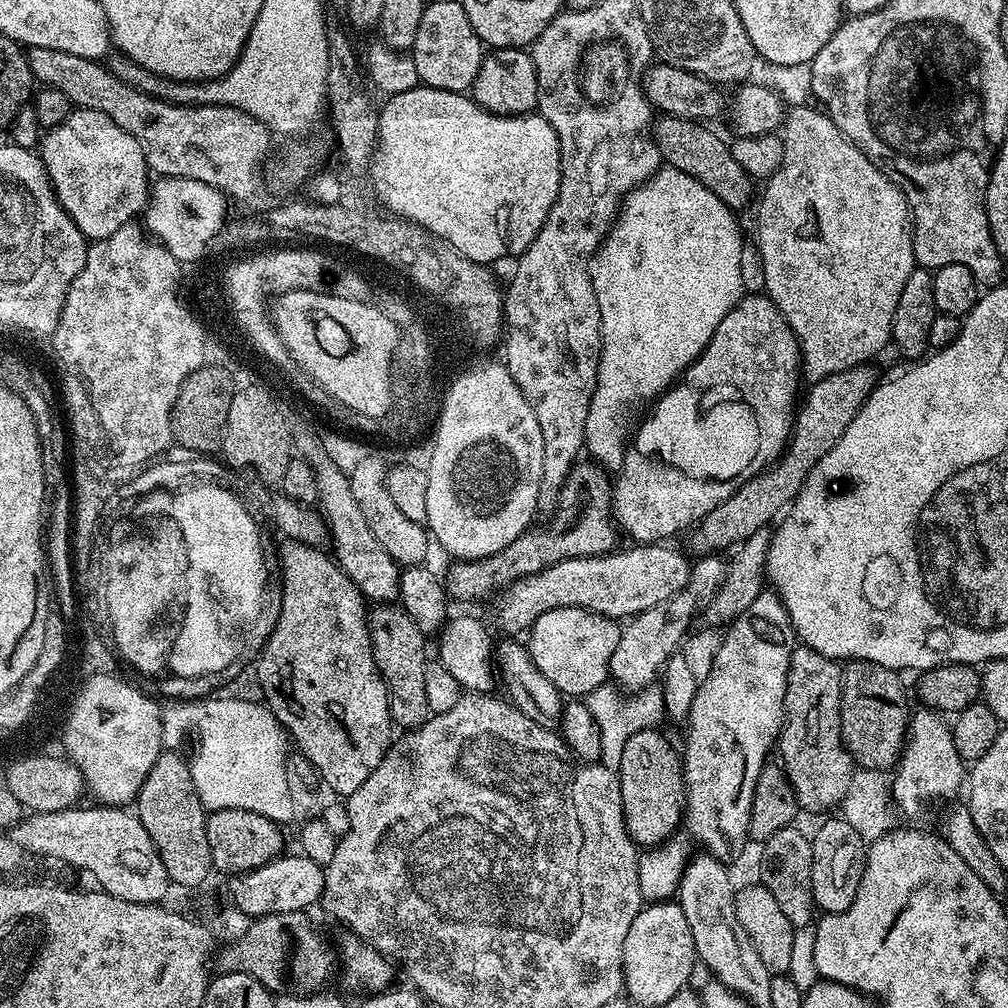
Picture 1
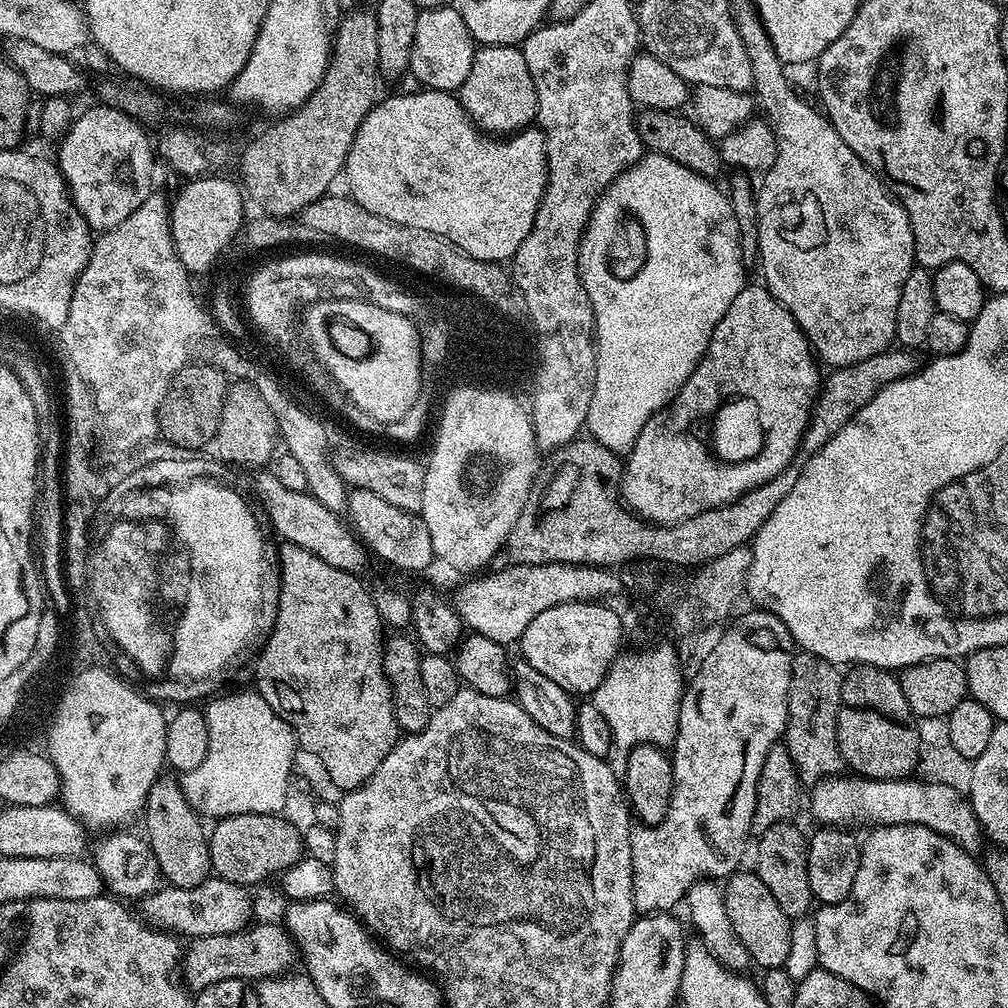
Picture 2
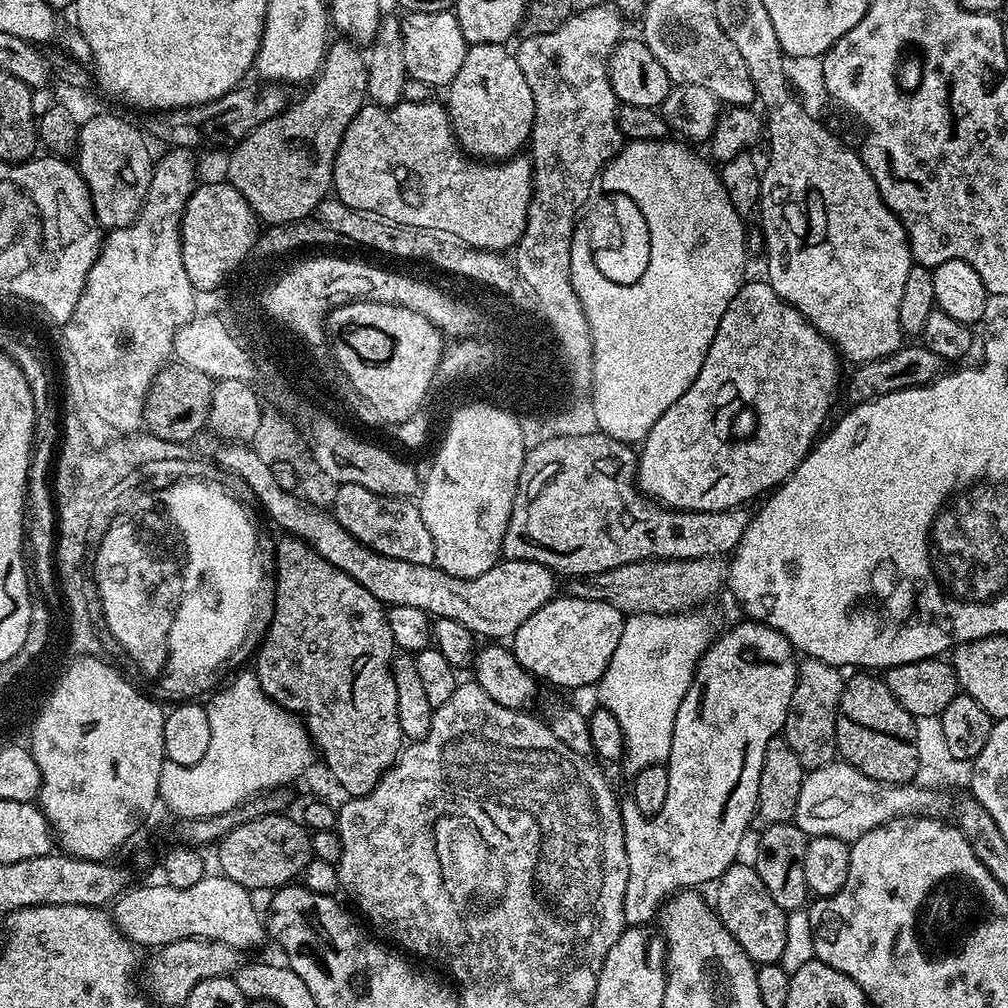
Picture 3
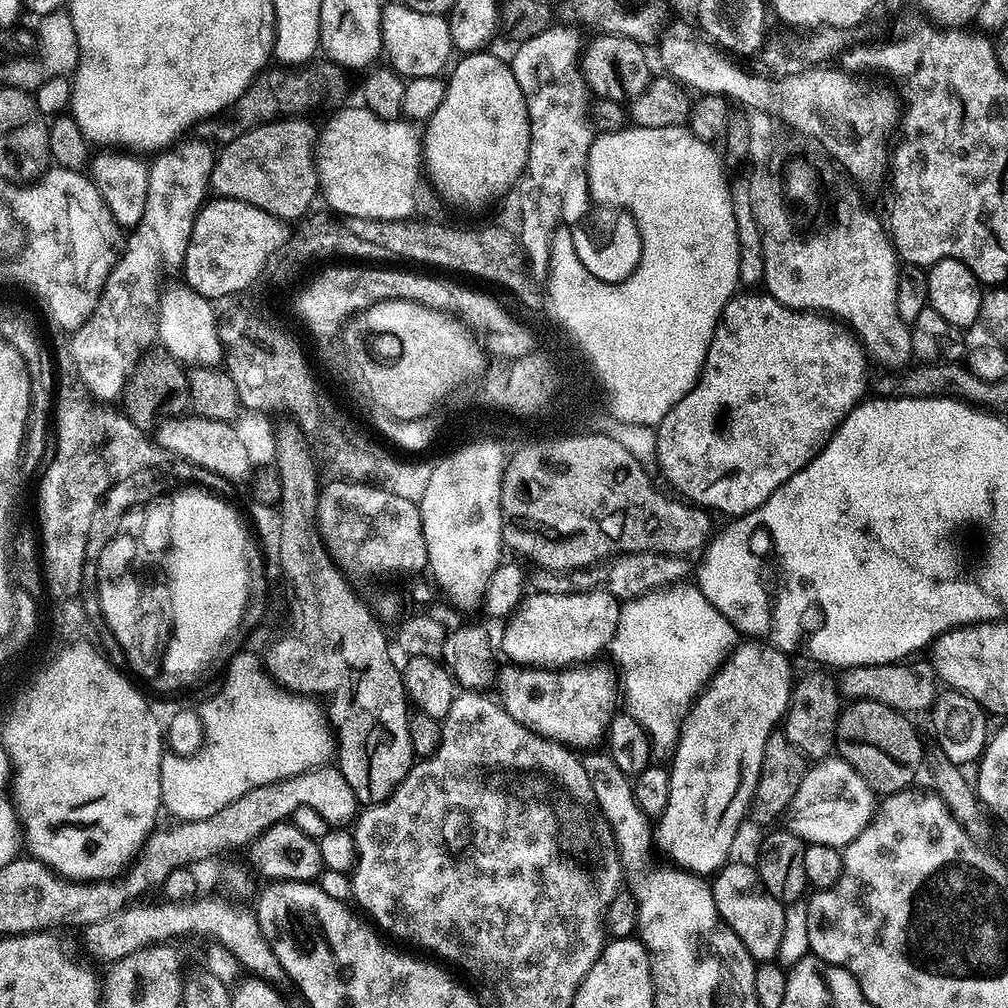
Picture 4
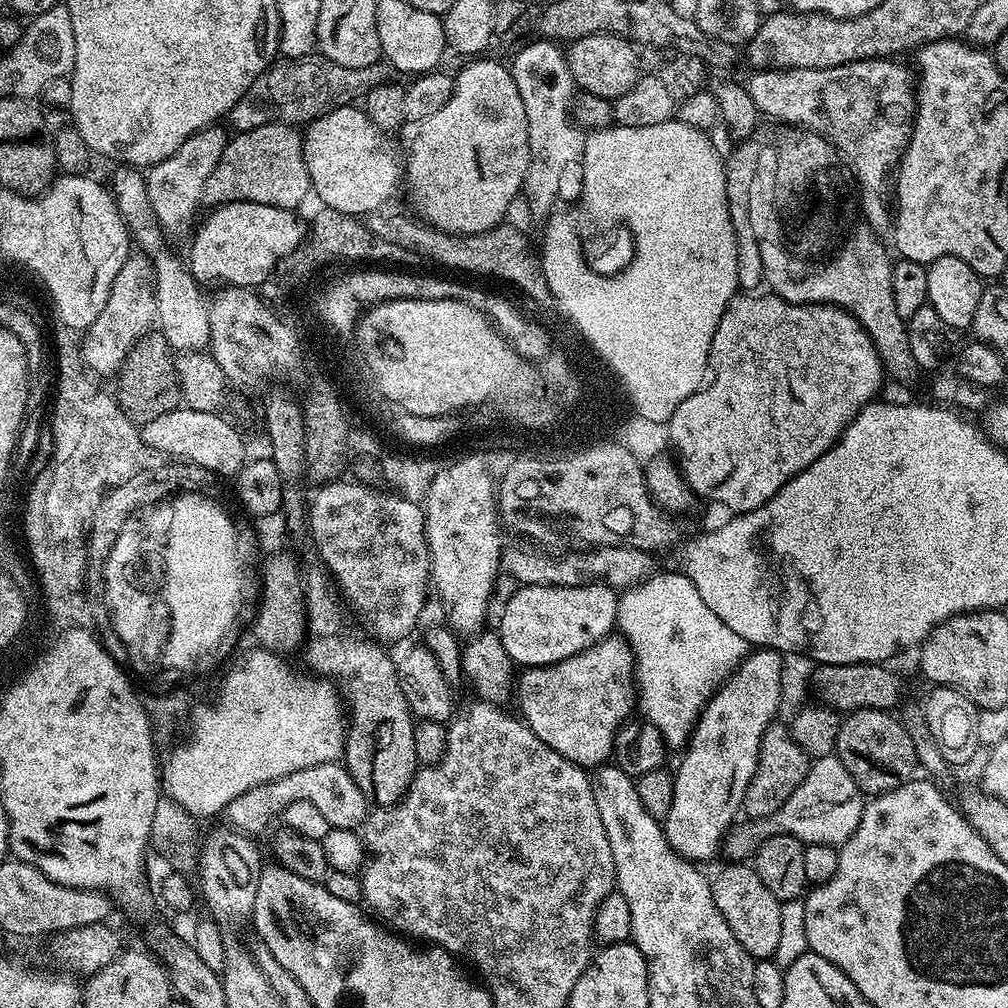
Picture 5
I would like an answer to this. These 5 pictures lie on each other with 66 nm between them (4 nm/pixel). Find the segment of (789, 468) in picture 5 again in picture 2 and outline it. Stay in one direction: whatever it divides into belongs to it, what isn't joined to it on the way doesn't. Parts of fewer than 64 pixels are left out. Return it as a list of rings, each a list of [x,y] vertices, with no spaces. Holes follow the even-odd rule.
[[[749,283],[741,290],[738,298],[730,302],[730,310],[726,310],[712,337],[714,350],[716,346],[722,346],[722,350],[726,346],[730,352],[722,358],[722,366],[706,364],[698,374],[690,374],[689,378],[694,378],[694,382],[687,381],[676,396],[680,400],[680,412],[676,412],[680,420],[676,420],[676,428],[684,428],[688,416],[712,408],[724,392],[748,392],[748,396],[760,400],[760,412],[764,412],[764,428],[768,428],[768,438],[762,446],[764,452],[758,450],[752,464],[740,464],[740,468],[716,468],[708,456],[692,456],[688,444],[684,444],[684,436],[672,436],[672,424],[668,424],[668,428],[656,428],[656,432],[652,432],[652,428],[648,428],[648,432],[642,430],[626,456],[622,494],[627,507],[650,524],[677,524],[686,518],[694,518],[694,514],[720,508],[789,467],[795,461],[792,459],[797,459],[800,440],[820,394],[822,368],[812,347],[790,310],[786,310],[763,283]],[[750,316],[756,316],[756,326]],[[732,332],[736,354],[732,354]]]

